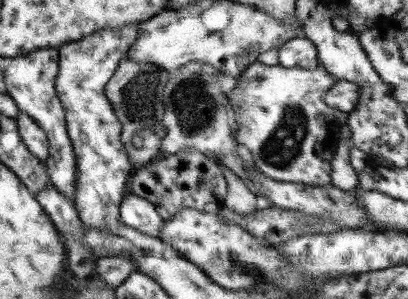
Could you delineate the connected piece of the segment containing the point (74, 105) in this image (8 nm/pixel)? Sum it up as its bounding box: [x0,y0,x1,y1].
[54,22,142,234]

